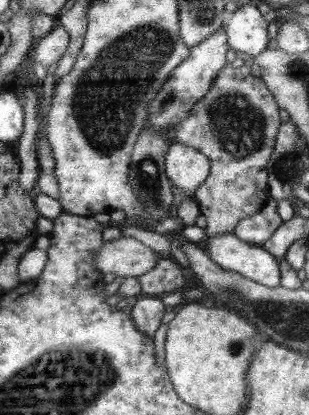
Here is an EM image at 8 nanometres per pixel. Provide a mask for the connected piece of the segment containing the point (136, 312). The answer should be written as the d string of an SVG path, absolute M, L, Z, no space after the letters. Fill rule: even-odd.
M139 296L130 300L133 309L129 313L136 330L150 340L161 324L165 314L165 304L158 296Z

